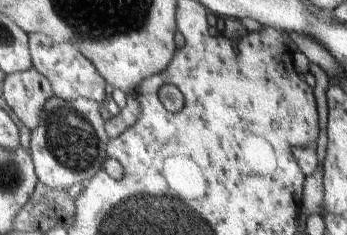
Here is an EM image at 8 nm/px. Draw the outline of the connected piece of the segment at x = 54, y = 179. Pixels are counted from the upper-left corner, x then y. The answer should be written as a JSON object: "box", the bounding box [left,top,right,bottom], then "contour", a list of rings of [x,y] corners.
{"box":[30,95,108,190],"contour":[[[53,95],[43,110],[42,121],[31,131],[30,153],[34,158],[39,182],[59,190],[73,184],[86,185],[99,174],[108,159],[107,132],[100,104],[93,99],[78,98],[73,102]]]}

